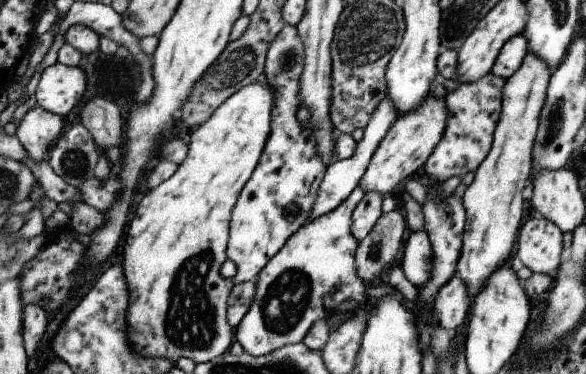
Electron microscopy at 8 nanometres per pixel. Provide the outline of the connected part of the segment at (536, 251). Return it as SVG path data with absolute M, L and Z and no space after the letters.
M532 217L519 228L514 255L517 255L523 265L532 270L534 274L554 274L562 264L563 248L562 231L544 217L540 217L540 219Z

